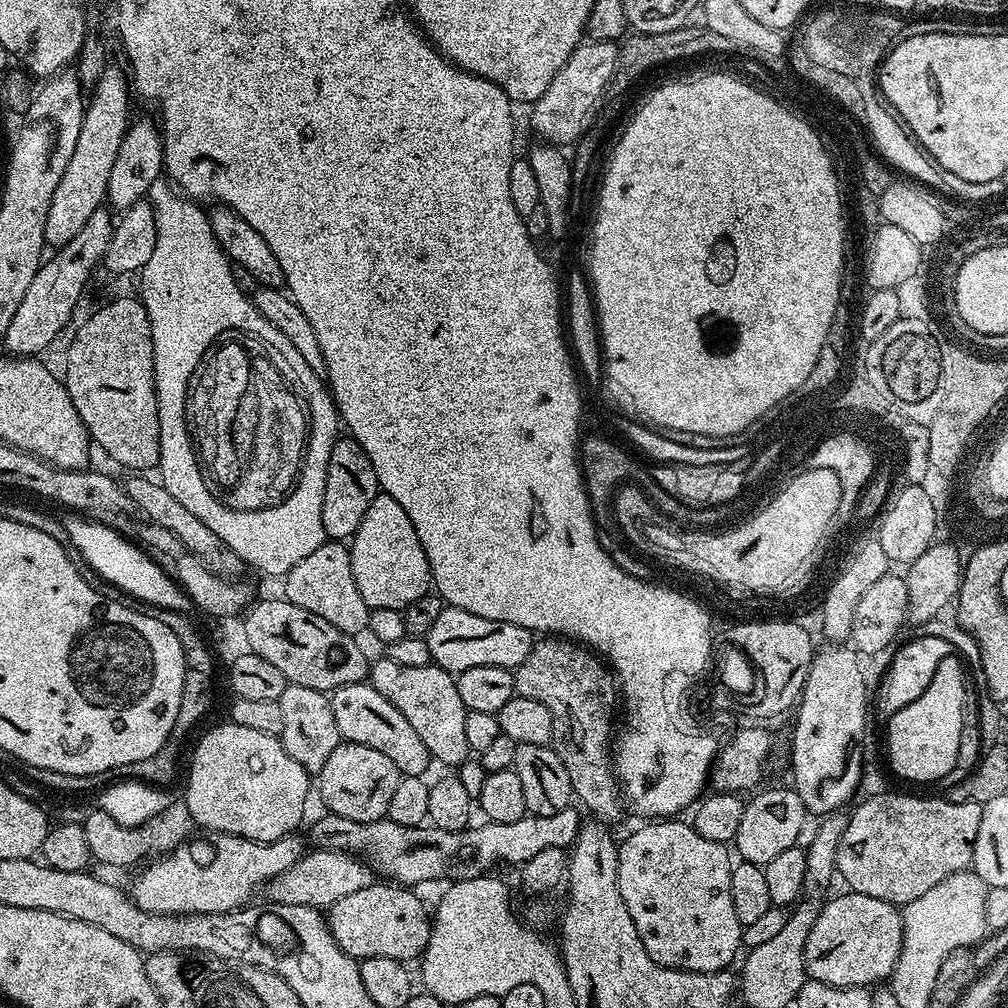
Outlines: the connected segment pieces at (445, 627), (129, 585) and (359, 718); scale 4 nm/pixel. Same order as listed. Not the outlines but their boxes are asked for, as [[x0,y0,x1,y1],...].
[[426,606,534,674],[62,514,190,610],[331,682,433,776]]

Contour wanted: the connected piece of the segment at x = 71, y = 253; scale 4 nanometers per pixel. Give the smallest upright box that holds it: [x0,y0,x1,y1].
[2,206,114,358]

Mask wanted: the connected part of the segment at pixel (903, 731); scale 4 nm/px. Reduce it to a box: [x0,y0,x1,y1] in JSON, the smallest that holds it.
[886,654,970,781]

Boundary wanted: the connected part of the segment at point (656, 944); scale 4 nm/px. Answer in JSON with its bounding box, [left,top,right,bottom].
[618,818,742,972]

